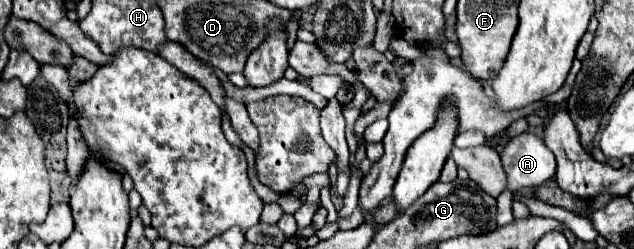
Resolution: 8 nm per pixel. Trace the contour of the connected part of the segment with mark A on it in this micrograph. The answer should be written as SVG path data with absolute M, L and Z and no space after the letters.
M520 133L502 151L502 167L508 175L508 189L538 187L550 181L556 169L554 155L542 145L542 139L532 133Z

